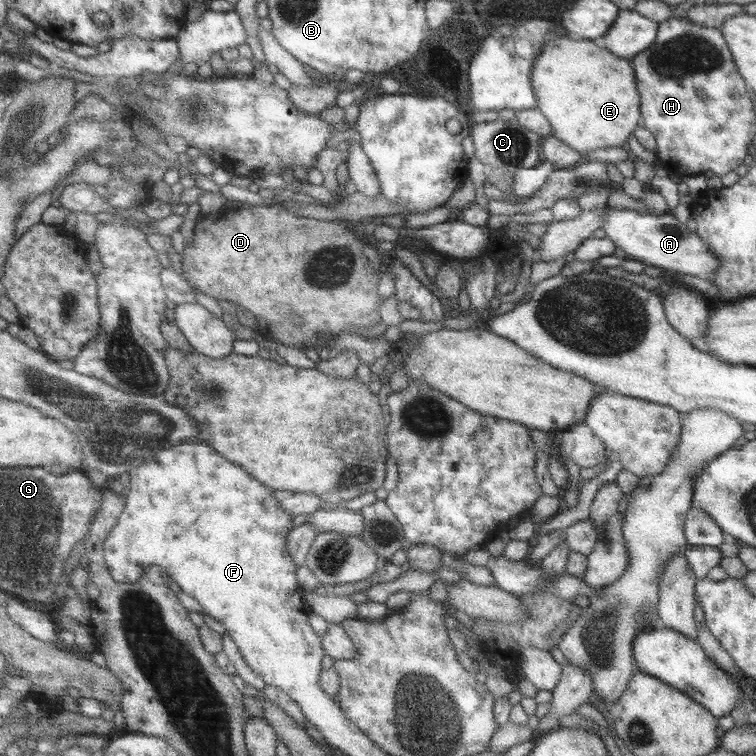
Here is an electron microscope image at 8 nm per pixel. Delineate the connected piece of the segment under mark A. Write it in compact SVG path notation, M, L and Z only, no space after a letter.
M608 209L601 222L601 228L604 230L605 236L625 252L627 258L642 261L644 264L659 266L662 270L672 272L672 274L682 272L698 278L711 279L715 270L719 267L719 258L708 248L708 245L701 240L697 233L689 231L686 223L678 221L673 215L666 213L655 215L652 212L638 212L627 209Z

